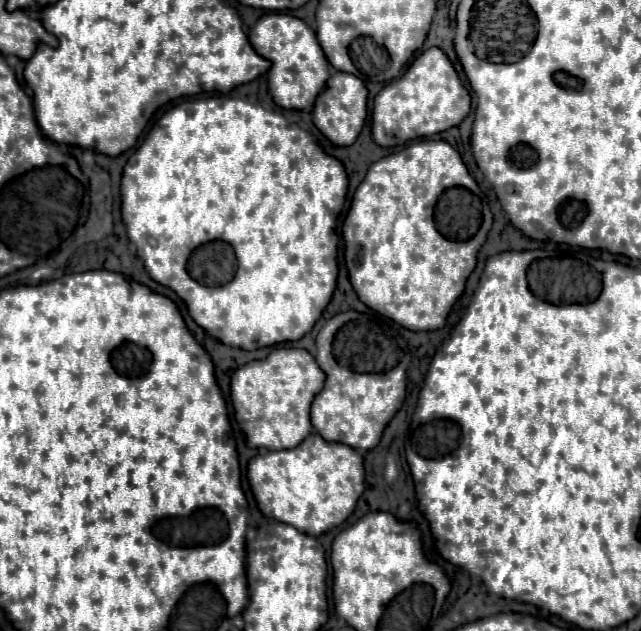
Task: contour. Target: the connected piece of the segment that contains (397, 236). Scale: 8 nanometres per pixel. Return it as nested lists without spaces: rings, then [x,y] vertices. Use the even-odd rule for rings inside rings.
[[[424,139],[410,143],[398,153],[392,153],[374,165],[370,165],[366,179],[356,189],[350,211],[346,215],[342,235],[346,243],[346,267],[350,273],[352,287],[358,297],[374,311],[384,313],[384,317],[394,319],[402,327],[410,331],[434,331],[444,327],[446,317],[456,303],[456,299],[464,293],[466,279],[476,265],[476,255],[487,239],[493,224],[493,215],[489,201],[482,197],[482,227],[470,241],[450,241],[436,231],[434,225],[434,205],[444,189],[465,187],[472,193],[482,195],[476,181],[472,179],[460,153],[444,139]]]

